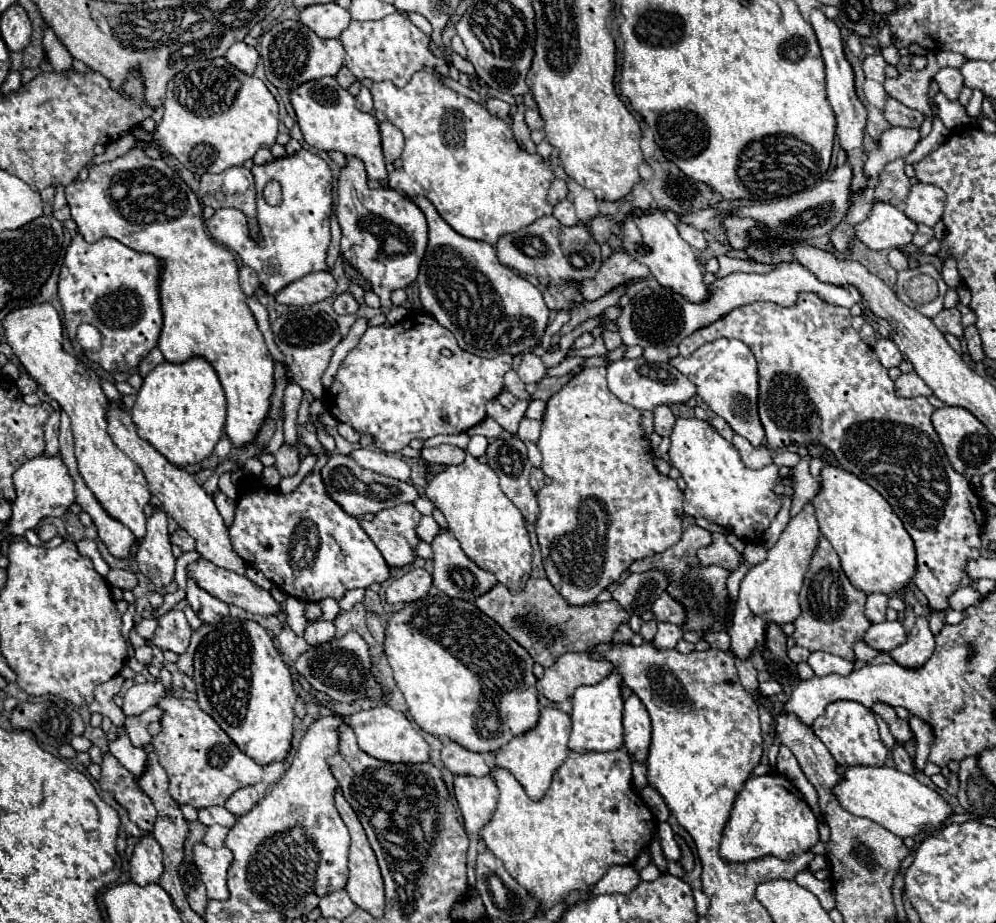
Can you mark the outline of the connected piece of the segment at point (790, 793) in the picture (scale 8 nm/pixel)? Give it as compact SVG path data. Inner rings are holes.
M765 774L749 778L739 792L723 832L721 856L729 862L745 862L767 854L791 860L815 846L817 840L817 820L799 788L781 774Z

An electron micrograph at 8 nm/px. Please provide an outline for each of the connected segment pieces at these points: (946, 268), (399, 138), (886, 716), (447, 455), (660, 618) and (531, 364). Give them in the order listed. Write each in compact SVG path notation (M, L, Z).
M947 256L947 258L943 260L941 276L943 276L943 280L945 280L945 284L947 284L949 288L957 288L957 286L961 284L961 276L959 276L959 270L957 270L957 262L955 262L955 258Z
M389 122L379 124L381 140L383 140L383 154L387 162L395 162L403 152L403 134Z
M877 702L877 704L873 706L873 710L883 716L883 720L889 724L891 734L893 734L893 738L895 738L897 742L907 742L907 740L913 736L913 734L911 734L911 728L909 728L909 724L907 724L907 720L901 720L901 718L895 714L893 706L887 706L887 704Z
M441 444L437 448L421 448L421 456L423 460L427 460L429 464L443 464L443 466L451 466L451 464L461 464L465 458L465 452L457 446L449 446L449 444Z
M663 592L655 602L653 602L653 614L657 622L669 622L681 626L685 622L685 610L679 602L675 602L667 592Z
M525 352L517 374L525 384L529 384L529 382L539 382L545 376L545 370L547 368L545 368L545 364L541 362L539 356L535 356L533 352Z

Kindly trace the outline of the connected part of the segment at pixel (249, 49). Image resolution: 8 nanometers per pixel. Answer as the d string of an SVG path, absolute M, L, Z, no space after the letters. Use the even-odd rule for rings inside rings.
M235 42L229 52L225 54L225 58L239 70L243 70L245 74L253 74L257 62L259 62L259 54L253 46L247 46L245 42Z

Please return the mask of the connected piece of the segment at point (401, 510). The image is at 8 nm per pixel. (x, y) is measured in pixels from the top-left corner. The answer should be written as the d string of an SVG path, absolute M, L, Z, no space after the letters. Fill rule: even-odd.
M405 502L387 510L381 510L375 520L361 520L361 528L379 548L389 566L403 568L415 560L415 546L419 544L417 524L421 514L413 504Z

